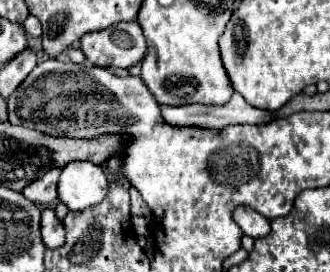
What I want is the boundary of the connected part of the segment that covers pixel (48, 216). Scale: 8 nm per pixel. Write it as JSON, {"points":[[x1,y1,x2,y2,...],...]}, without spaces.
{"points":[[52,208,42,210,40,232,42,232,42,242,46,248,54,250,54,248,60,248,64,244,64,228,62,228,62,222,56,218]]}

